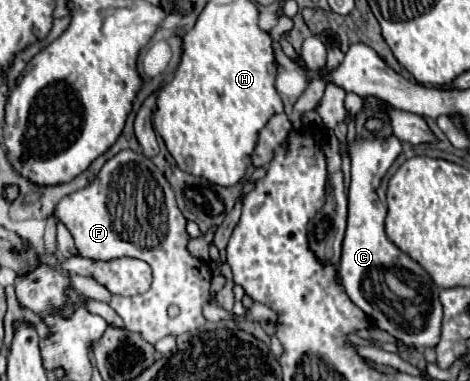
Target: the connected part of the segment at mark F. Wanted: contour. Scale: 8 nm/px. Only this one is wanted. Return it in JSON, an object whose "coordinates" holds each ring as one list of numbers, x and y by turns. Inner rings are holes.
{"coordinates":[[121,150,111,160,105,162,97,178,87,188,65,196,53,210,53,216,57,218,57,222,65,224,71,236,75,238,79,256,89,258,93,262,111,262,111,260,127,256,127,258,139,258,151,266,153,282,145,294,111,296,109,300,109,306,123,318,127,330,137,332,141,334,143,340,147,340,149,344,155,344,165,336,179,336,183,332,197,330,199,326,205,324,201,310,209,302,209,296,211,296,209,286,211,286,213,270,207,262,201,262,199,258,191,256,191,252,187,250,187,244,191,240,187,232,187,218,177,208,175,192,171,184,165,180,161,170,149,158,145,158,143,154,131,152,131,150],[171,304,177,304,181,308,177,318,167,316,167,308]]}

